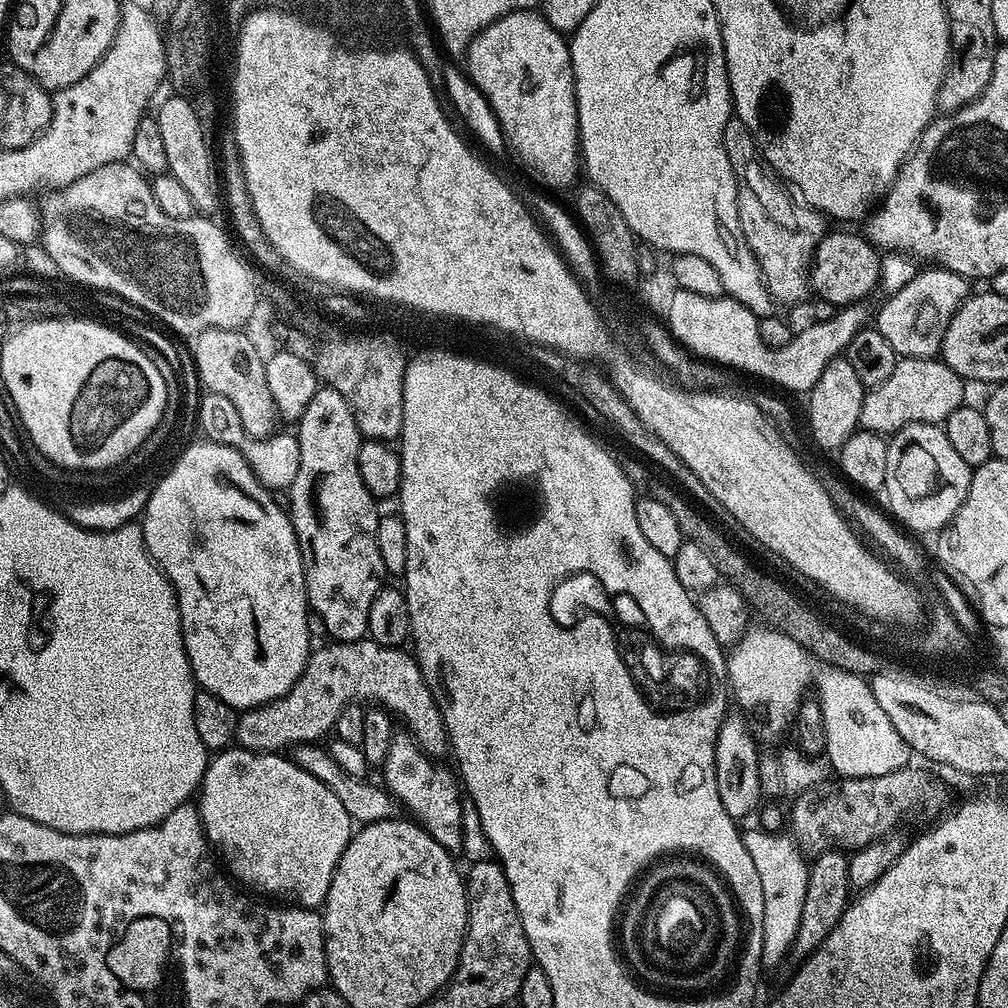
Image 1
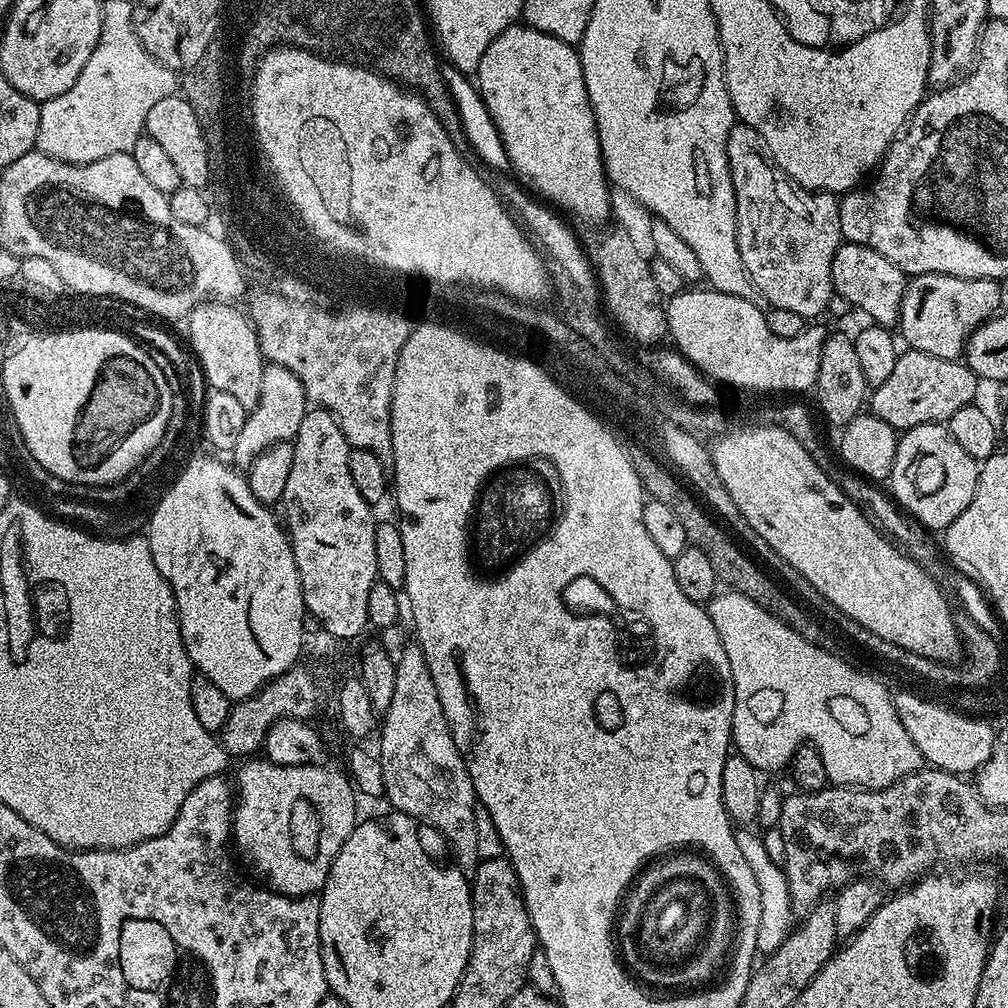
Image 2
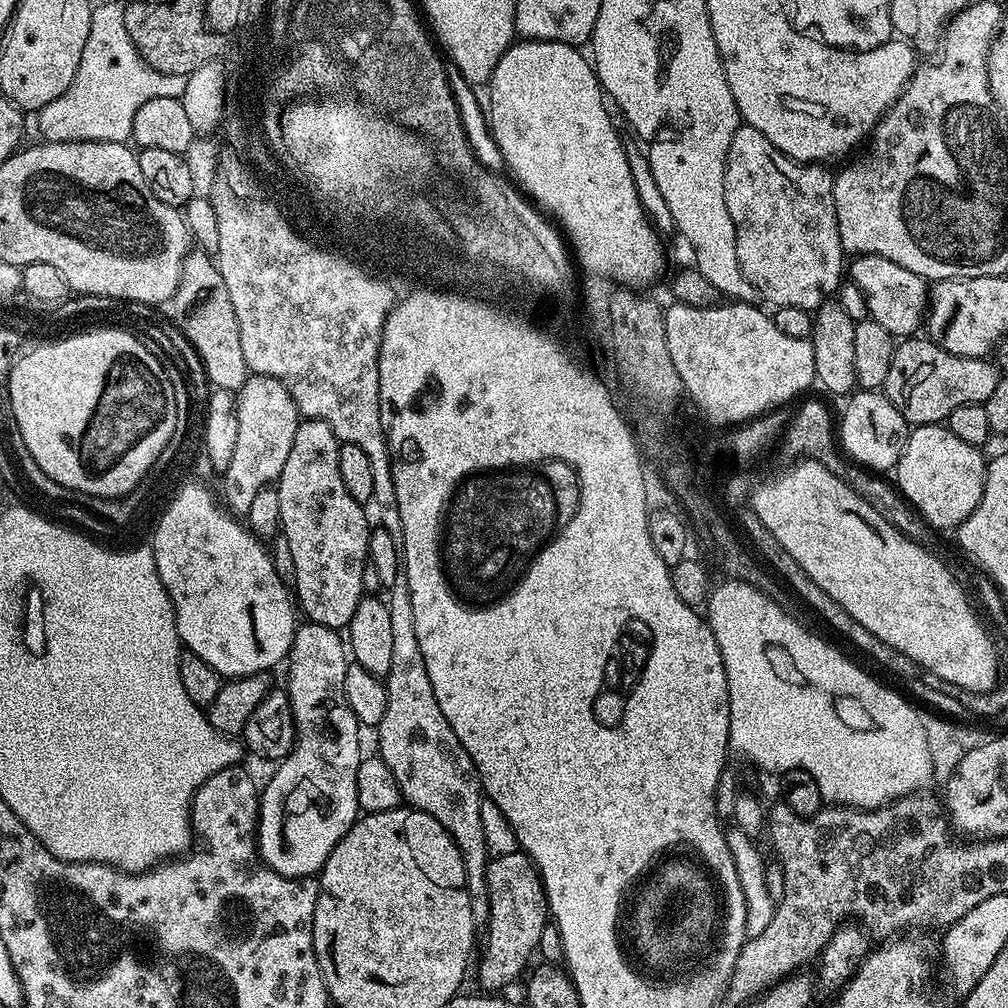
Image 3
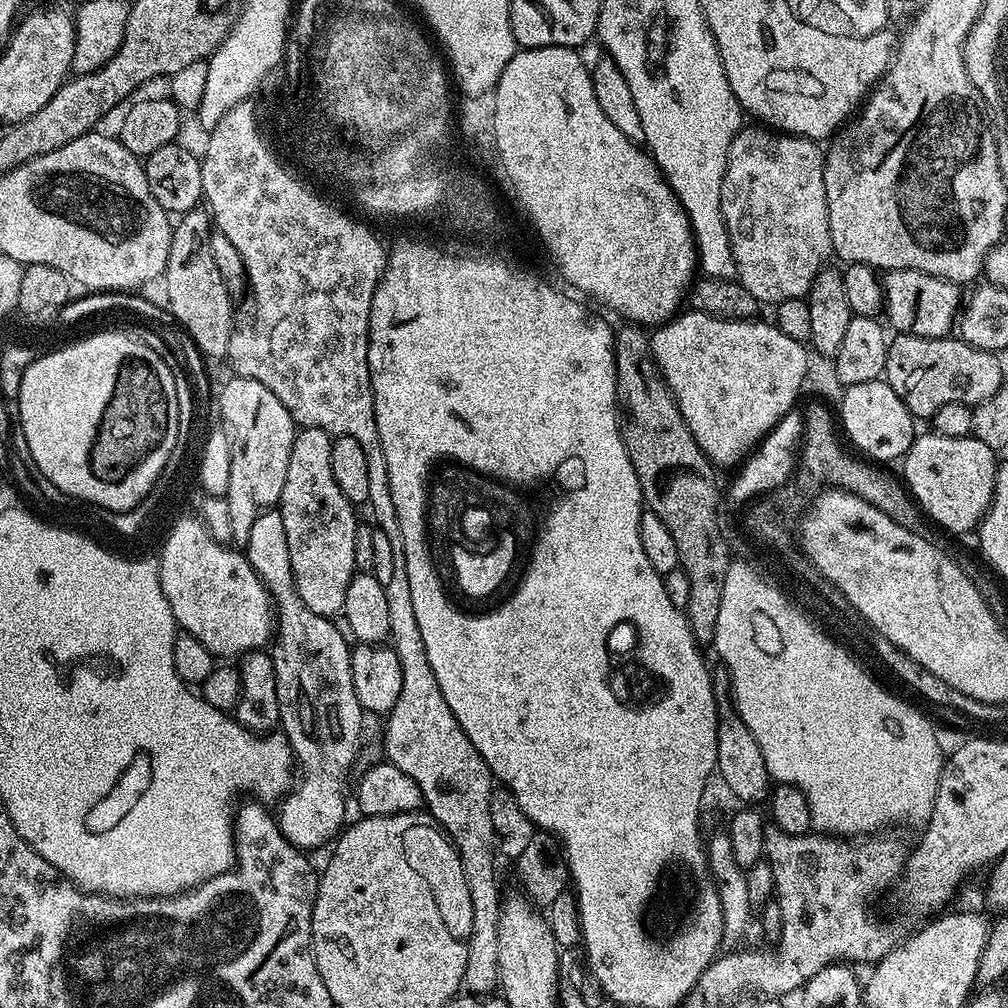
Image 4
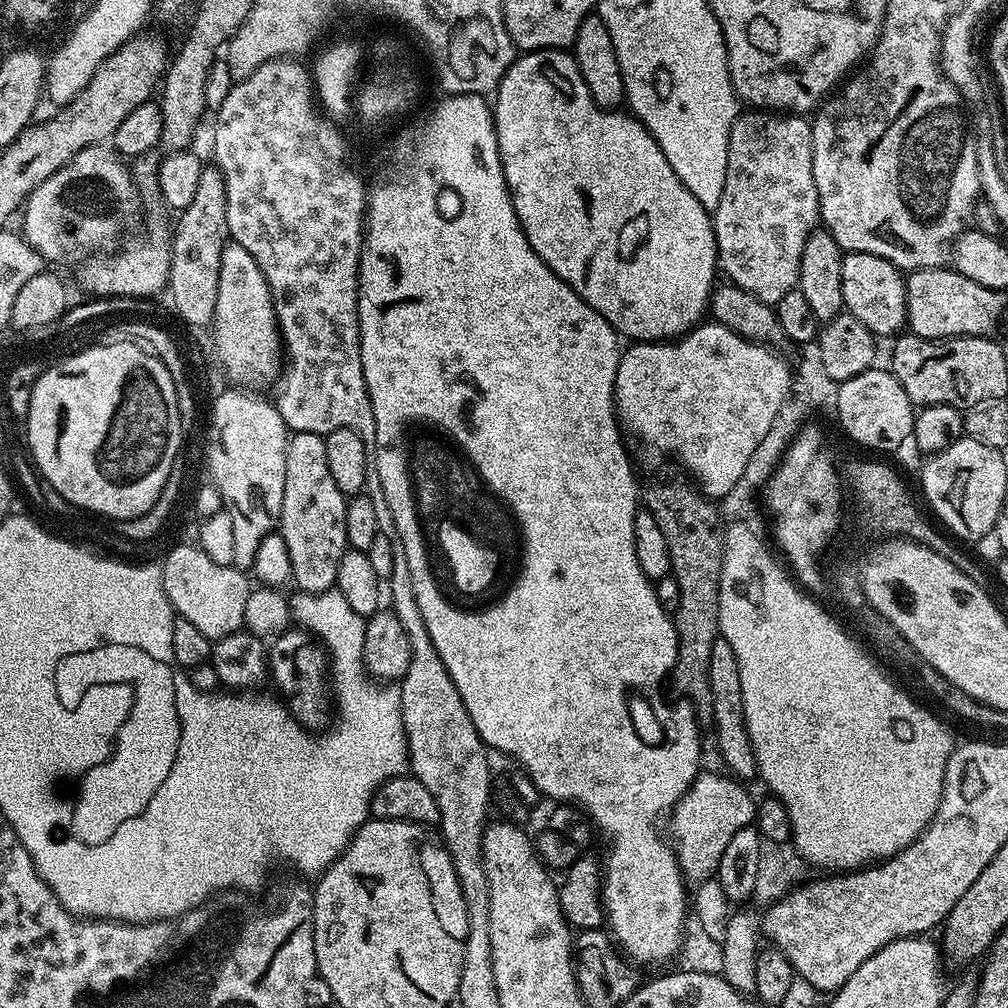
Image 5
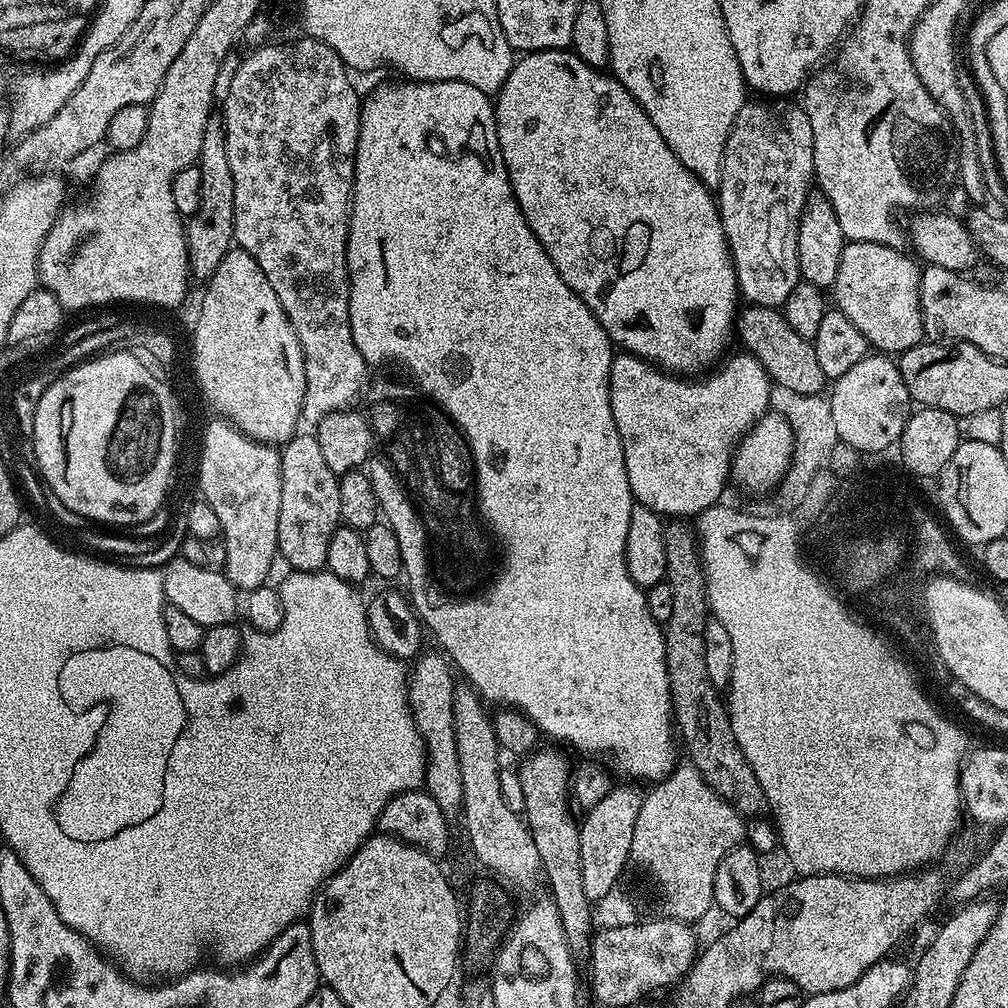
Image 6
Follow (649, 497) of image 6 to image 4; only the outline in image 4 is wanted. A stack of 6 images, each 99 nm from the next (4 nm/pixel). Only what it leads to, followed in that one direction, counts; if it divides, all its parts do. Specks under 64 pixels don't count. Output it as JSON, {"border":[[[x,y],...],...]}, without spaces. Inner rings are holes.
{"border":[[[684,311],[651,333],[652,361],[675,396],[694,442],[709,461],[716,466],[739,465],[779,420],[797,407],[809,349],[782,334],[775,323],[763,324],[760,318],[719,320]]]}

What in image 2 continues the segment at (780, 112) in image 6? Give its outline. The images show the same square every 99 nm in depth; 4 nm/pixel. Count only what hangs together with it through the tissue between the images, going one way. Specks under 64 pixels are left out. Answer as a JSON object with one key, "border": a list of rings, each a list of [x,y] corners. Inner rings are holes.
{"border":[[[739,122],[732,125],[728,135],[728,165],[736,191],[736,241],[742,266],[752,282],[753,289],[761,292],[771,307],[794,310],[794,314],[811,318],[824,316],[834,293],[832,263],[836,249],[842,243],[840,234],[840,201],[830,192],[809,192],[793,184],[788,175],[772,163],[764,139],[750,126]]]}

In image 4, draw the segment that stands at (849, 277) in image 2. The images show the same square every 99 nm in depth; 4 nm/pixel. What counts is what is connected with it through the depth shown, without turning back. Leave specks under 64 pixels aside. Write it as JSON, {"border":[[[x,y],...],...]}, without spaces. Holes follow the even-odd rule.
{"border":[[[890,270],[882,276],[883,315],[888,315],[887,323],[892,323],[891,331],[906,336],[922,338],[947,337],[953,331],[954,321],[962,307],[961,285],[944,280],[934,274],[926,274],[922,270]]]}

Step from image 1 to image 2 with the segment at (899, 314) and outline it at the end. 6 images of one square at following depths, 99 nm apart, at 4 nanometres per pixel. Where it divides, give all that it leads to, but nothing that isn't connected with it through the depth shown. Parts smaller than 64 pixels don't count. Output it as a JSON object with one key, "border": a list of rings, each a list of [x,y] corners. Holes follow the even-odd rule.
{"border":[[[937,272],[911,277],[900,303],[899,339],[903,343],[905,340],[908,343],[905,345],[913,352],[960,360],[965,355],[972,331],[981,328],[1001,311],[1000,287],[994,280],[967,280],[965,276],[947,276]]]}

